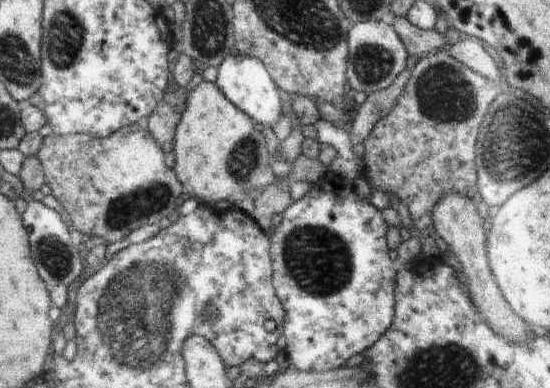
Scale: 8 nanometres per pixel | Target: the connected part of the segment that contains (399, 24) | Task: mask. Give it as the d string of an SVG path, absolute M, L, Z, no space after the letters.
M394 16L391 24L399 35L399 39L403 41L409 55L421 57L435 49L441 50L448 43L445 35L419 29L407 17Z

